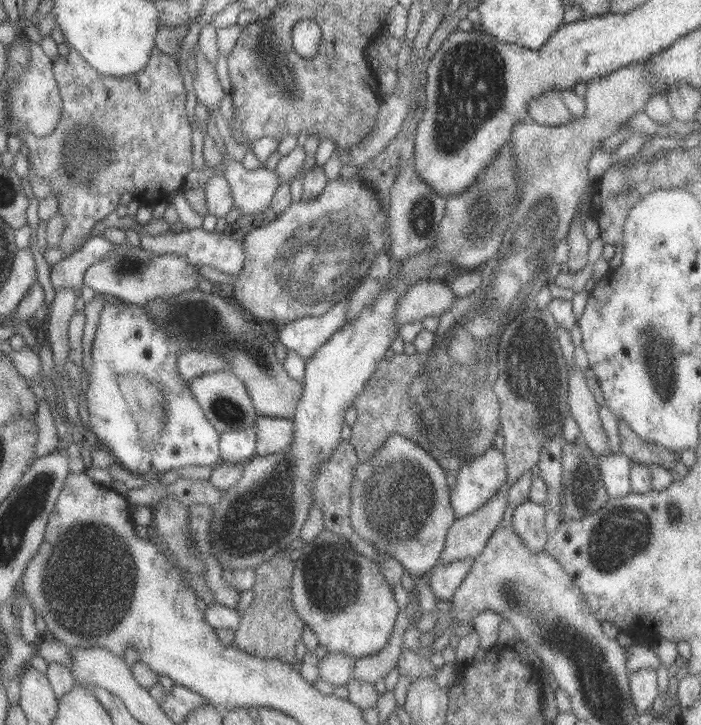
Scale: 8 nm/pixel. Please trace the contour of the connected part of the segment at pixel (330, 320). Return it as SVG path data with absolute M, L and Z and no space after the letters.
M345 300L333 304L319 317L305 316L280 326L274 336L287 351L295 351L304 361L323 345L346 320Z

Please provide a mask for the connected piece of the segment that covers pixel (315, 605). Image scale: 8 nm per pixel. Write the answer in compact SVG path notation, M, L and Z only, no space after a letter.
M325 528L309 543L303 543L299 551L290 580L291 606L304 626L316 636L318 644L327 653L345 653L355 660L383 649L393 629L398 607L393 600L392 586L385 582L378 565L361 556L347 540Z

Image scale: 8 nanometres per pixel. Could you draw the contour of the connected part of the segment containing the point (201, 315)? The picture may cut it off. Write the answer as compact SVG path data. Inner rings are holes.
M189 290L172 298L149 300L142 310L181 351L205 350L221 354L221 358L227 362L226 371L241 382L259 417L293 418L301 386L287 376L282 365L274 358L272 339L262 338L257 323L246 317L229 299Z

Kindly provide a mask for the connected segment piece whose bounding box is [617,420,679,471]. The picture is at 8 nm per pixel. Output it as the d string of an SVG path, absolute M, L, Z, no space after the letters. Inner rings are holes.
M618 420L617 423L619 451L638 465L657 465L669 471L674 470L673 461L679 459L675 452L671 452L658 444L639 439L625 422Z

